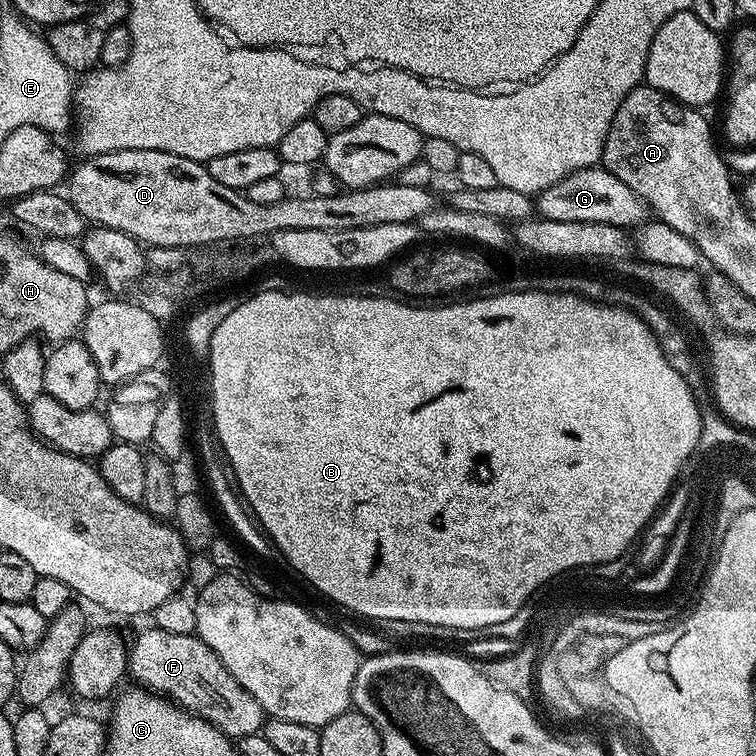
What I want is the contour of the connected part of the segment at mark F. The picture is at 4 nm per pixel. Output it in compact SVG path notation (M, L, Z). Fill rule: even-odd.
M149 626L137 634L136 641L131 641L126 672L139 687L167 696L173 704L200 716L229 738L254 736L263 729L266 714L262 706L222 666L218 654L195 634L166 634L166 630Z

